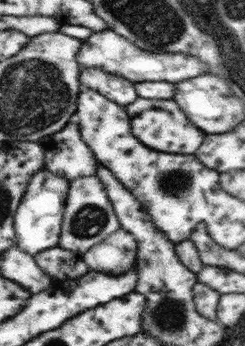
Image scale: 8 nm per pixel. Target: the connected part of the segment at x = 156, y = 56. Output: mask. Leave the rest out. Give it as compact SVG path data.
M98 30L92 33L82 42L76 57L79 67L101 68L104 72L116 74L134 83L141 82L170 82L179 83L182 80L194 78L194 76L208 73L206 64L202 64L198 58L183 52L146 52L134 46L123 36L116 34L113 30Z

